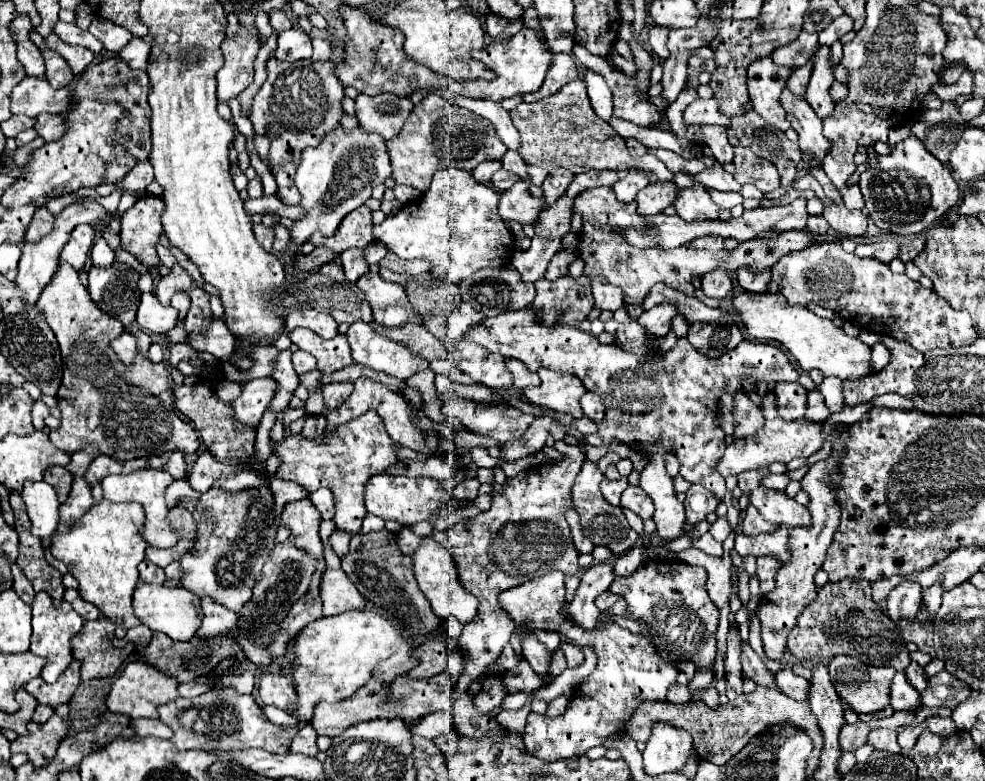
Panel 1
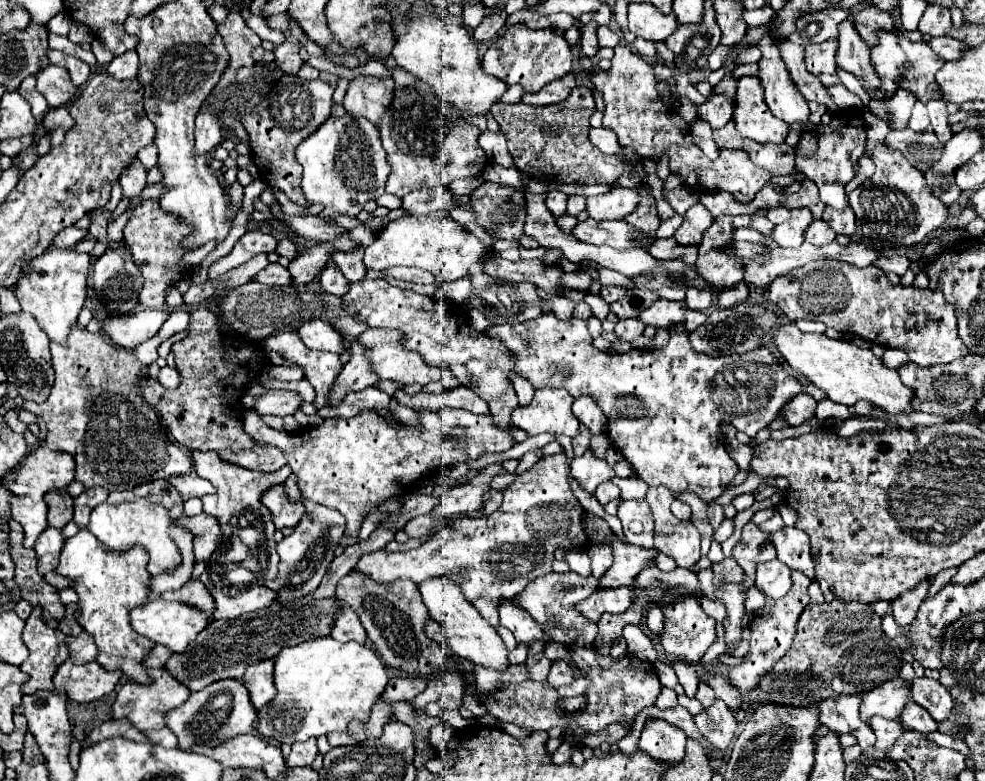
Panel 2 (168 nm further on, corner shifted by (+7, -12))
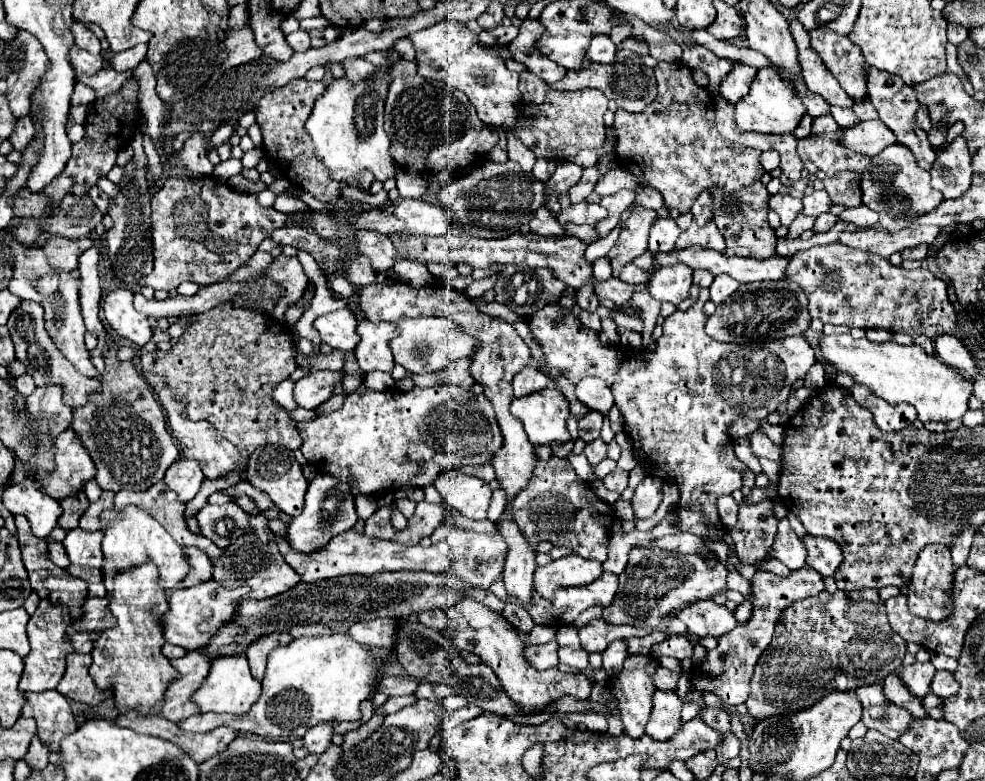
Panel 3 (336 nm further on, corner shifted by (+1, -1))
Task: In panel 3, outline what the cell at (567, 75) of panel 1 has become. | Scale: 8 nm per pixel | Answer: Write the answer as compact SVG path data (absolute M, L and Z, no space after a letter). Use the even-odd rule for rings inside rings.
M617 49L619 53L615 55L615 61L609 65L599 65L599 63L591 63L583 69L577 71L567 71L567 75L559 81L553 83L553 89L599 89L603 95L607 95L607 99L613 99L615 103L621 103L621 107L629 113L639 113L643 111L653 97L657 97L657 83L655 83L655 73L651 67L643 65L641 57L629 49ZM621 51L629 51L629 55L621 53Z

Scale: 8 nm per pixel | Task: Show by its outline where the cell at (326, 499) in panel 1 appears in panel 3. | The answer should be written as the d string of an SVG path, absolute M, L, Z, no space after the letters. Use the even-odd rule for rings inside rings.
M317 473L305 493L305 507L301 515L295 517L293 523L287 527L287 537L291 547L295 547L297 551L311 553L325 547L335 535L351 529L355 523L357 523L357 513L353 495L349 491L349 483L341 483L341 479Z

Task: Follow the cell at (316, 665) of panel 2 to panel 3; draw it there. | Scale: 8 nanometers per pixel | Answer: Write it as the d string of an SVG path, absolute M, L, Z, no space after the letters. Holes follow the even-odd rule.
M335 633L335 635L323 635L323 637L299 637L287 647L277 647L267 661L267 671L261 681L261 697L245 715L193 715L185 721L179 723L183 731L191 733L209 733L217 727L229 727L237 733L247 733L247 735L257 735L263 739L287 739L295 737L301 739L305 729L327 723L327 721L359 721L361 711L359 703L363 699L369 699L373 685L375 683L375 659L369 651L365 651L357 641L353 641L349 635Z

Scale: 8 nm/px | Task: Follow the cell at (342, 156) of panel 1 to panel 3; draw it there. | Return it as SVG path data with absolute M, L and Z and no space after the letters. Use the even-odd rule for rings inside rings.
M391 65L381 67L379 73L361 81L349 83L349 79L331 79L325 95L317 99L309 119L307 131L313 139L315 153L321 157L325 167L331 169L331 177L345 181L349 185L359 183L359 173L369 169L377 181L387 181L395 177L397 165L389 157L389 137L383 129L383 105L389 91L389 71Z

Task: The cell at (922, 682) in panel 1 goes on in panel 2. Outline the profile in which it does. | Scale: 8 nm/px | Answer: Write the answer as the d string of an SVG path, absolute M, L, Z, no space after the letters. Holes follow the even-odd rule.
M915 678L911 682L911 698L923 706L937 722L943 722L951 716L951 694L937 680Z

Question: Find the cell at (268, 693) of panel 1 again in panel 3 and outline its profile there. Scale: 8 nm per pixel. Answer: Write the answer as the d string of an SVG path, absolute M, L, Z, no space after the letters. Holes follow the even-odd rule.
M273 633L273 635L263 635L261 639L257 639L257 643L251 643L249 645L249 651L247 651L247 659L249 659L249 667L251 667L251 673L257 681L263 679L263 673L265 673L265 665L267 665L267 655L275 649L275 647L285 647L293 641L291 635L285 635L285 633Z

